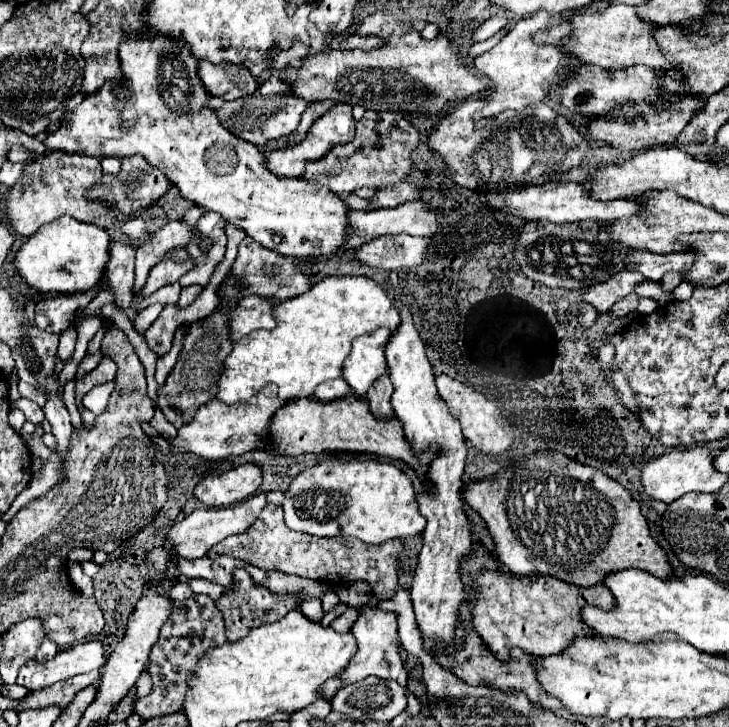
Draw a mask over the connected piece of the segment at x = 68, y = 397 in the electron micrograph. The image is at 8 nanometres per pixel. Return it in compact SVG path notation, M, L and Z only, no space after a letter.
M68 382L68 384L66 384L66 388L64 388L64 404L66 404L68 412L70 412L72 426L74 426L74 428L78 428L78 422L82 422L82 420L80 420L80 414L78 414L76 402L74 402L74 382Z

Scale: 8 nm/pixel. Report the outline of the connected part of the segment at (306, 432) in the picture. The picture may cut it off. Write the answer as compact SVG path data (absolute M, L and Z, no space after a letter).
M350 392L346 398L340 398L336 402L322 402L316 398L298 398L290 404L282 406L270 426L270 450L280 454L304 454L304 452L324 452L324 450L350 450L350 452L368 452L368 454L380 454L396 460L404 460L410 464L418 476L426 470L430 462L430 452L416 458L412 454L404 434L402 426L396 418L390 418L388 422L376 420L370 410L368 402L362 396L356 396Z

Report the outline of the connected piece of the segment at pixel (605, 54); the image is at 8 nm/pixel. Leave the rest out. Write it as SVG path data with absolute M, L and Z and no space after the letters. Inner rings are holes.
M614 4L614 6L606 8L604 12L598 12L598 10L590 8L582 16L576 16L572 24L554 26L548 32L536 34L536 42L544 42L544 44L562 44L562 42L566 42L564 44L566 52L572 52L582 62L592 62L596 66L630 68L630 66L644 64L648 68L666 70L666 68L670 68L670 60L666 60L662 50L658 50L658 42L654 40L654 30L656 28L658 26L654 26L652 22L640 20L638 10L634 10L634 6ZM570 32L574 32L576 38L568 38Z

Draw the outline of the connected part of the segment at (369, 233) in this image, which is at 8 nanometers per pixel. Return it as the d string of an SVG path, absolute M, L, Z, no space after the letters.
M406 202L396 208L386 210L370 210L370 212L350 212L350 248L360 248L364 242L370 242L372 238L378 238L382 234L410 234L410 236L430 236L438 230L438 210L426 206L426 202Z

